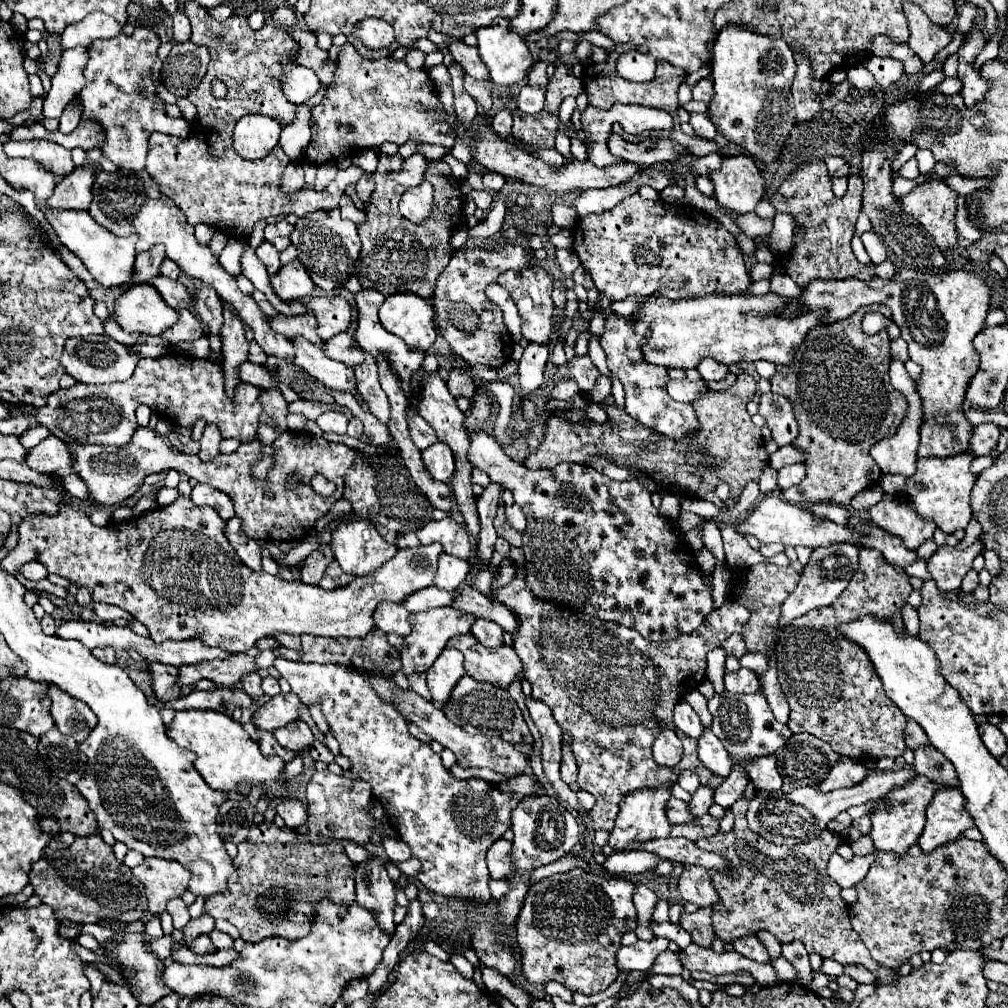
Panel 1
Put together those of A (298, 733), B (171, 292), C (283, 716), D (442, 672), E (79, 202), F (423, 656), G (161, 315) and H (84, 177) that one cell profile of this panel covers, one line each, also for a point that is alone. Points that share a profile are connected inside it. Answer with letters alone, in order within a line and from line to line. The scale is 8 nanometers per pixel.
A
B
C
D
E H
F
G

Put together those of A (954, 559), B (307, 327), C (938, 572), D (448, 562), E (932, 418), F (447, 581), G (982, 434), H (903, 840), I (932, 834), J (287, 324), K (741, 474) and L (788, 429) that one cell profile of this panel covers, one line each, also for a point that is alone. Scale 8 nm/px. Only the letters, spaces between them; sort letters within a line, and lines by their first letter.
A C
B J
D F
E
G
H
I
K
L

